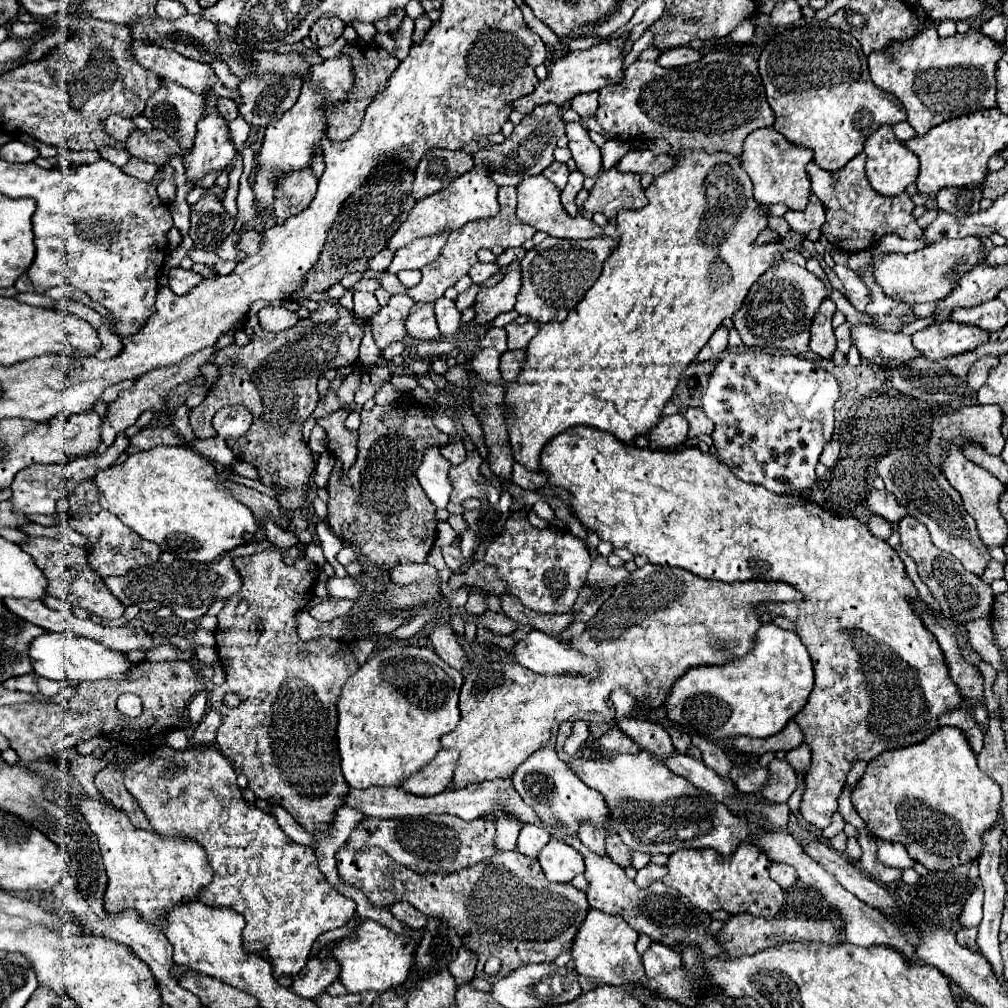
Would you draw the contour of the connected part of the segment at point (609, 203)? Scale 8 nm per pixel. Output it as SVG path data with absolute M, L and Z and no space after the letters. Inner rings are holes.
M617 168L601 172L595 186L589 190L583 208L589 212L601 212L609 220L619 210L639 210L647 204L639 174L621 174Z

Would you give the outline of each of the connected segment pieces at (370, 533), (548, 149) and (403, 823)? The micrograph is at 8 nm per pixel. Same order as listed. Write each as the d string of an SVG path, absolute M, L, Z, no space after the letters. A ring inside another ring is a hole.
M401 400L403 420L399 426L383 424L383 416L391 412L391 406L375 406L371 410L361 410L359 428L359 454L355 464L345 476L331 474L327 484L329 492L329 514L327 524L335 536L343 542L357 546L361 554L377 564L383 572L389 572L397 564L419 562L423 564L435 542L435 508L425 496L421 484L417 482L417 468L425 446L447 444L449 436L439 432L433 424L433 416L427 416L425 408L415 402ZM345 478L345 488L341 490L343 502L339 502L339 484Z
M539 104L531 114L527 114L513 130L513 134L509 138L505 138L505 142L501 144L491 144L485 146L481 150L471 152L473 156L473 164L475 166L487 166L489 168L489 178L497 184L497 186L519 186L521 180L527 176L537 176L543 172L543 168L547 168L555 158L553 152L557 148L557 138L563 136L565 132L557 132L563 128L563 122L557 124L557 116L561 112L561 106L557 104Z
M429 814L419 818L405 816L389 820L365 816L361 824L357 824L357 828L351 832L347 846L355 852L377 846L385 850L397 864L413 872L455 872L457 868L465 868L469 864L487 860L497 852L493 820L477 818L473 822L465 822L449 814Z

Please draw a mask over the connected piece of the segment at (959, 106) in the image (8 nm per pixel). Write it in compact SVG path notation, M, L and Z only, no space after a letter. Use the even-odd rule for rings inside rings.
M923 28L907 42L893 44L885 52L871 52L869 72L881 90L899 98L907 110L907 122L917 136L923 136L941 122L997 106L995 68L1003 54L1005 46L981 30L971 28L965 34L939 38L935 28Z

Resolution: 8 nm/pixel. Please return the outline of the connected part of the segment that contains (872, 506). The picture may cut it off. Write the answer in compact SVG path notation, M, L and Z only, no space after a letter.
M871 490L867 504L869 504L869 510L871 510L873 514L883 516L883 518L885 518L887 522L891 522L891 524L893 524L893 522L899 522L901 518L907 516L905 506L901 506L901 504L897 502L897 498L895 498L891 492L887 492L887 490Z

